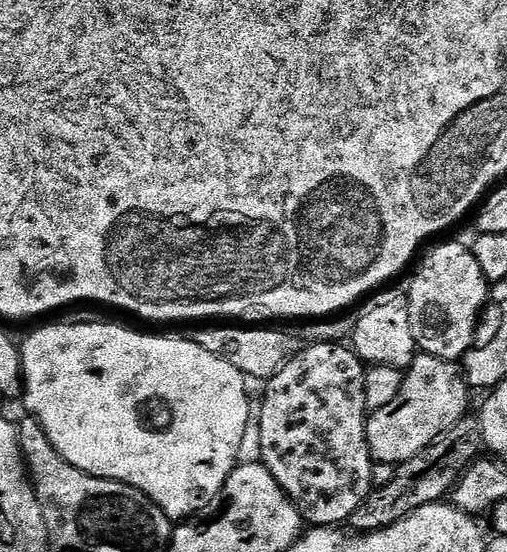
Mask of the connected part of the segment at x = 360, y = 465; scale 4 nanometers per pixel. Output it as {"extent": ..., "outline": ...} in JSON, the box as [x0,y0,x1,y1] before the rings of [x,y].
{"extent":[260,343,373,527],"outline":[[[314,343],[305,346],[282,370],[267,380],[264,404],[260,407],[262,462],[300,511],[300,518],[312,527],[334,527],[351,520],[354,512],[373,491],[372,464],[366,437],[365,364],[351,346],[339,343]]]}

